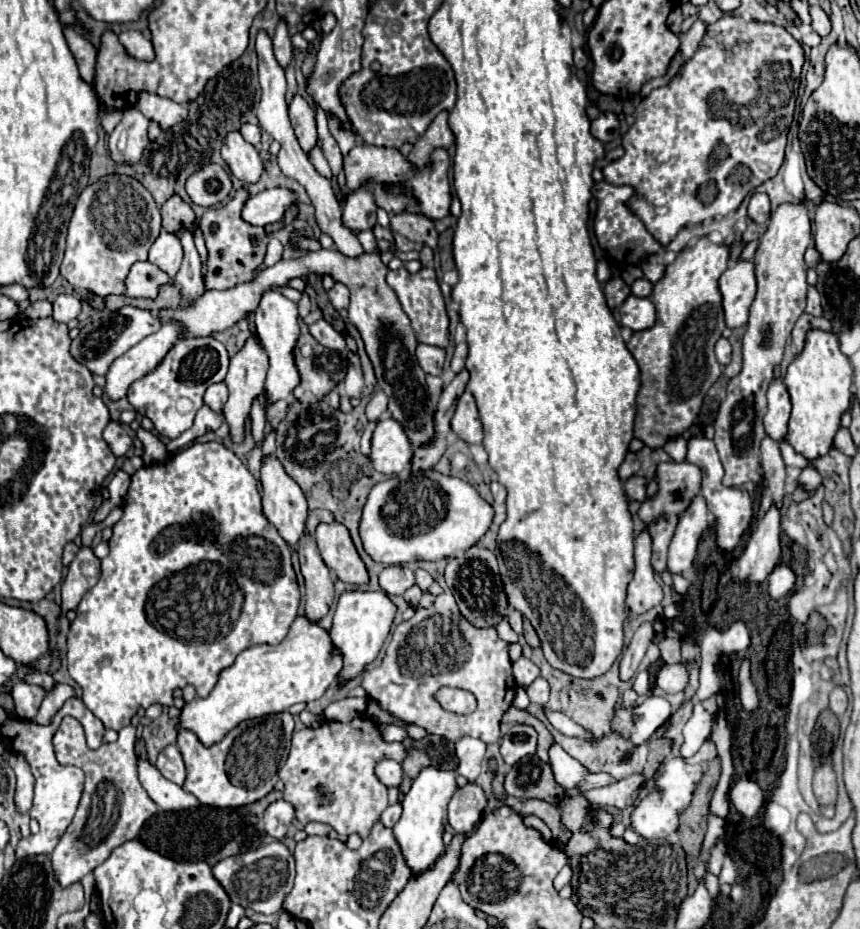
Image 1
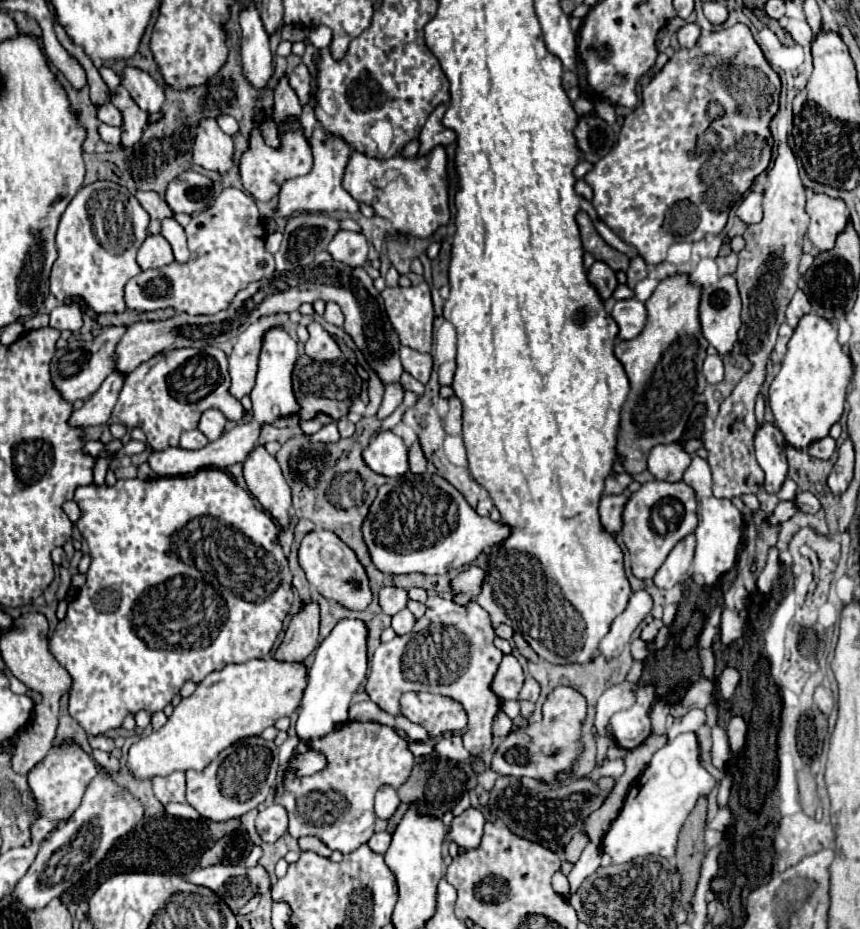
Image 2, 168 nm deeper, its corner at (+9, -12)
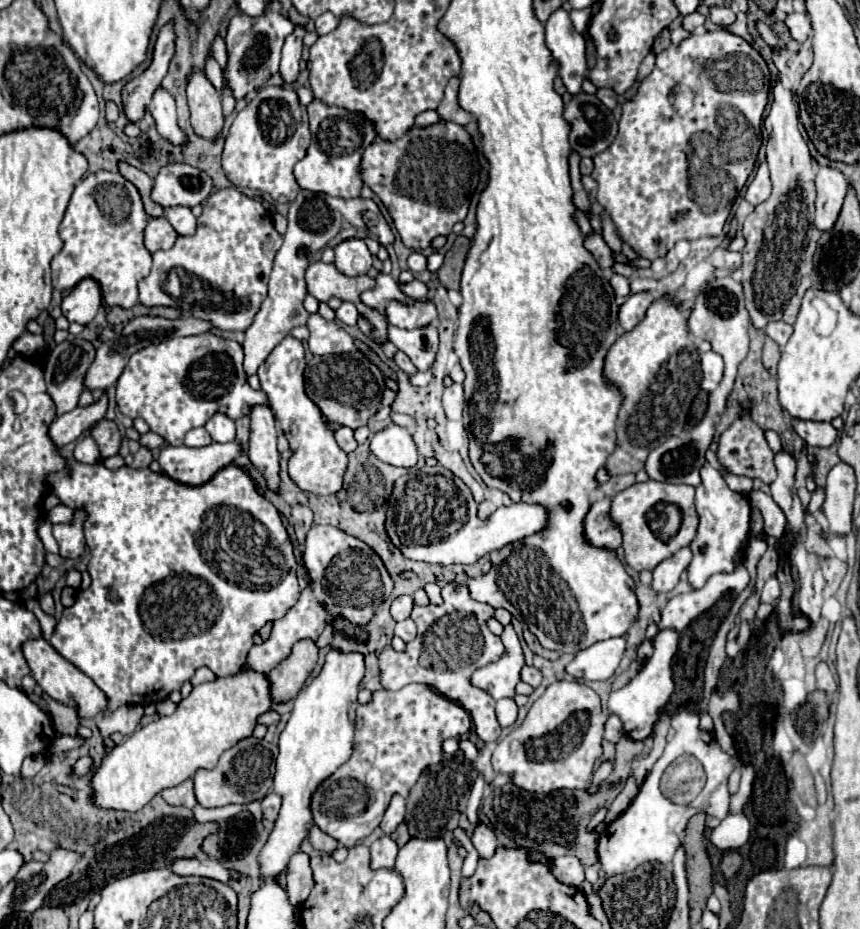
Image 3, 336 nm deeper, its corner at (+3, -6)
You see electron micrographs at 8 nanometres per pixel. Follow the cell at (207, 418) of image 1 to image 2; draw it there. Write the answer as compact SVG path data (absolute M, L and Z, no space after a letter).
M199 428L183 432L181 434L181 442L179 442L179 446L185 448L185 450L199 450L199 448L203 448L207 444L209 444L209 440L207 440L207 436Z

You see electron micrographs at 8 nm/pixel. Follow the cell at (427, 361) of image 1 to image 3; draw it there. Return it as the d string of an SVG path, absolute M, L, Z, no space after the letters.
M389 324L387 338L411 358L417 370L431 368L439 348L437 324L427 324L425 328L413 328L413 330L403 330Z

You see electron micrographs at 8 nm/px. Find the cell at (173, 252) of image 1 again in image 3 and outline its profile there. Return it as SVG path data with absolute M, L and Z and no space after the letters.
M151 218L145 228L145 246L149 252L169 250L177 240L175 228L167 222L167 218Z

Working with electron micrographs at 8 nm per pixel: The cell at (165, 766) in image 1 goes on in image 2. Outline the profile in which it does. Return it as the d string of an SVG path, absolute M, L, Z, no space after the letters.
M175 772L167 778L155 776L153 778L153 792L155 798L163 804L167 802L185 802L185 774Z

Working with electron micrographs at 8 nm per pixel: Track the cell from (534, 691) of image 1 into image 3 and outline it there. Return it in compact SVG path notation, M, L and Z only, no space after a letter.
M523 666L521 680L527 682L527 684L531 684L533 688L537 688L541 684L541 672L535 666Z

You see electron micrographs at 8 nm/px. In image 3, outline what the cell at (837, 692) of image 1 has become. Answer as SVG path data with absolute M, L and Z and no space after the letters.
M819 662L815 668L815 676L817 676L817 688L825 690L829 696L833 696L833 692L837 690L837 682L833 678L833 674L829 672L825 662Z

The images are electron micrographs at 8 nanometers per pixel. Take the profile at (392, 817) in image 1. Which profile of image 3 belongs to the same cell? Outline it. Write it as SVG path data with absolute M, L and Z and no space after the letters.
M381 836L371 844L371 868L393 868L397 858L397 844L389 836Z

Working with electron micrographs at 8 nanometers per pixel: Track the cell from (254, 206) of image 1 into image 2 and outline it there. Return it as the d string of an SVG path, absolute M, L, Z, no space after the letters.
M315 128L313 130L313 138L311 138L311 150L313 150L313 170L307 176L299 176L293 180L287 180L281 186L279 192L279 202L275 208L275 214L281 218L289 218L295 212L313 212L313 210L339 210L339 212L359 212L359 204L343 190L341 180L343 180L343 170L349 158L351 148L337 136L325 132L323 128Z

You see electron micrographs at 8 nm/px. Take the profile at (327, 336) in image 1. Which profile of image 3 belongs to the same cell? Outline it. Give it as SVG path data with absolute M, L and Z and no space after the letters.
M311 314L307 328L311 334L307 346L313 354L343 354L353 350L353 338L337 322L329 322L319 314Z

